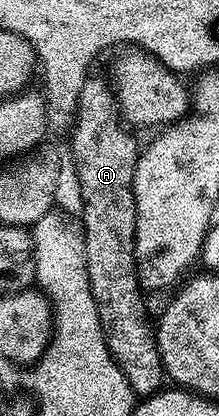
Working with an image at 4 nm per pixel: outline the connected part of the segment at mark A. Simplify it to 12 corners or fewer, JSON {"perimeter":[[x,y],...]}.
{"perimeter":[[109,83],[70,130],[87,276],[137,397],[163,366],[137,280],[140,146]]}

